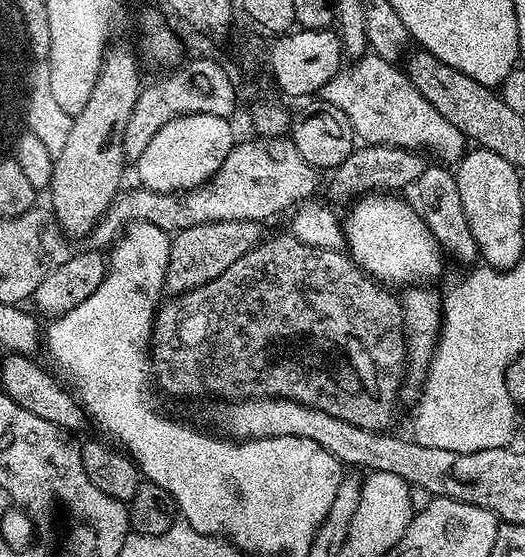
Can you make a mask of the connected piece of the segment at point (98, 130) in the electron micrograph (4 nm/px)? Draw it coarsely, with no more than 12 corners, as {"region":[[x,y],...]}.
{"region":[[112,46],[54,155],[49,196],[86,240],[120,194],[139,63]]}

